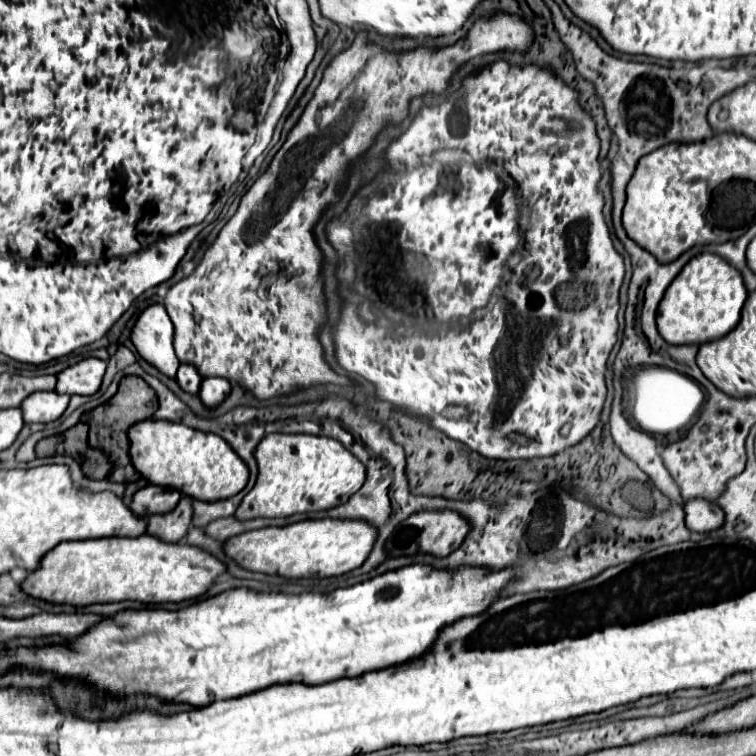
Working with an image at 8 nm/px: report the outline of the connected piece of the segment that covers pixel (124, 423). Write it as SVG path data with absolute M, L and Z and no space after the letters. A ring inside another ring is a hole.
M125 376L121 380L121 384L119 384L119 392L109 402L111 402L111 408L107 408L101 426L97 426L97 430L95 430L95 426L91 426L89 444L93 448L103 448L109 454L109 460L113 462L113 472L109 474L109 480L111 482L129 484L129 482L139 480L141 474L135 470L135 466L131 464L131 458L129 458L127 430L133 424L137 424L139 420L153 418L153 414L157 410L157 394L155 394L155 390L143 378L139 378L139 376Z

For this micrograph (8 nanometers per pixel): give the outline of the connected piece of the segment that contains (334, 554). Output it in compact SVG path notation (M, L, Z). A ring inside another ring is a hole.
M301 520L287 526L269 526L233 536L225 542L225 552L243 568L285 578L325 578L341 576L359 568L371 554L377 528L367 520Z

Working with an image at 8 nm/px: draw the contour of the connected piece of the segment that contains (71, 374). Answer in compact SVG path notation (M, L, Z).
M97 358L81 360L57 374L55 392L69 394L69 396L73 396L73 394L91 396L101 388L105 368L107 368L107 362L103 362L103 360L97 360Z

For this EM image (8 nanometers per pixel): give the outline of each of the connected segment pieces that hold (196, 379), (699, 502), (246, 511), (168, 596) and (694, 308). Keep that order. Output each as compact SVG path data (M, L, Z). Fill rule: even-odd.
M181 364L175 378L177 378L179 386L185 392L191 392L191 394L197 394L199 392L199 386L201 386L201 380L203 380L201 374L197 372L197 368L193 364Z
M705 498L687 500L683 510L685 510L687 528L693 530L693 532L717 530L723 524L723 520L725 520L723 510L719 506L715 506L713 502L705 500Z
M269 434L259 442L255 458L259 464L259 476L235 512L239 520L287 518L297 512L329 510L345 504L367 480L365 464L341 442L329 436Z
M143 534L137 538L111 536L111 538L59 544L47 556L43 556L41 568L37 568L21 586L29 596L57 604L89 606L95 602L123 602L123 600L159 604L159 602L183 602L183 600L199 598L215 584L215 580L223 572L227 572L227 566L199 546L191 546L185 542L163 542L153 534Z
M703 252L695 256L667 288L659 310L657 328L669 344L703 344L723 338L741 318L741 308L747 300L747 288L741 272L725 258Z

